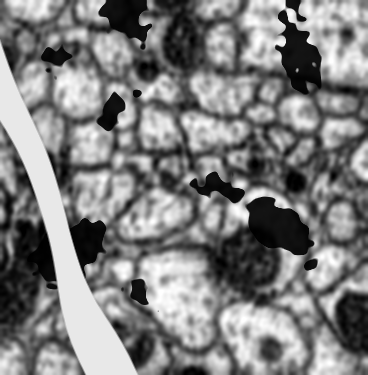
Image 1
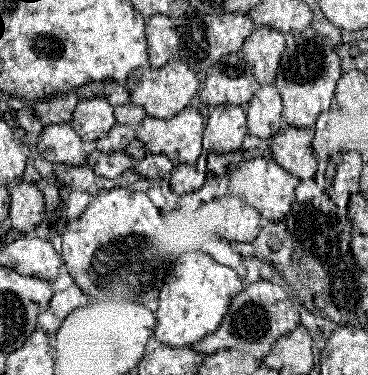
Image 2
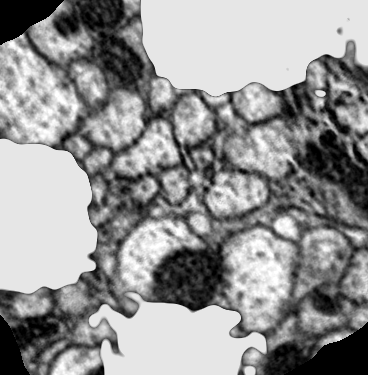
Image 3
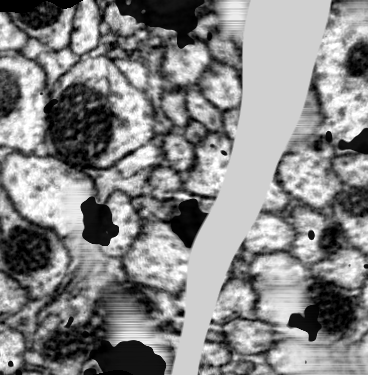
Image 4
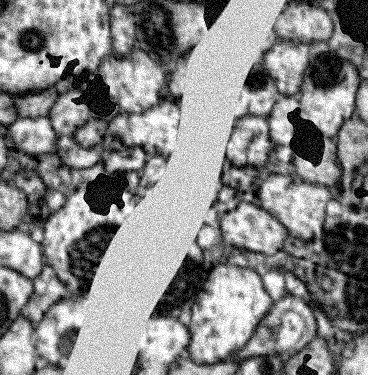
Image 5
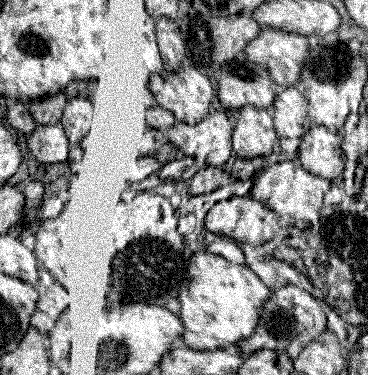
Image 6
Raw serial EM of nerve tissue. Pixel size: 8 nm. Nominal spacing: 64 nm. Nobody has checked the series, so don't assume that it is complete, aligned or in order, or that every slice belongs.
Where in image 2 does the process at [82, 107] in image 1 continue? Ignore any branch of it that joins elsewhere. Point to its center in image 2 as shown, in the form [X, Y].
[309, 71]

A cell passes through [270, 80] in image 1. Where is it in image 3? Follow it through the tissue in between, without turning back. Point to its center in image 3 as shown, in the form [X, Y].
[77, 147]

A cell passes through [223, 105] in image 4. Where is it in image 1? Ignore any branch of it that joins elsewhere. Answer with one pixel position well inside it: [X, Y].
[296, 112]

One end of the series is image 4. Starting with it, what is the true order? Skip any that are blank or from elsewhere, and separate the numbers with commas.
4, 2, 6, 5, 3, 1

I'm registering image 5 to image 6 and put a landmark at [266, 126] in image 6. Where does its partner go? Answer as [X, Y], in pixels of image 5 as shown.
[261, 134]

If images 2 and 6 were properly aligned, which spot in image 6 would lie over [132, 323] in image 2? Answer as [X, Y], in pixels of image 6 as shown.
[150, 324]

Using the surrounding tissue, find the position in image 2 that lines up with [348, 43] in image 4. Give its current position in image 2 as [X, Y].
[31, 59]

